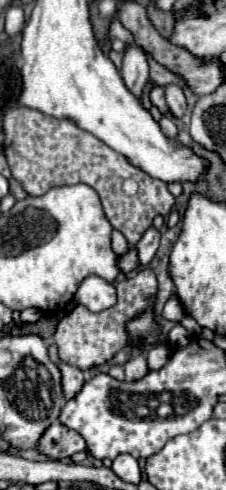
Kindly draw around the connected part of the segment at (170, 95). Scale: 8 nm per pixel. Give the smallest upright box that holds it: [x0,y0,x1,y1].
[165,86,185,118]

